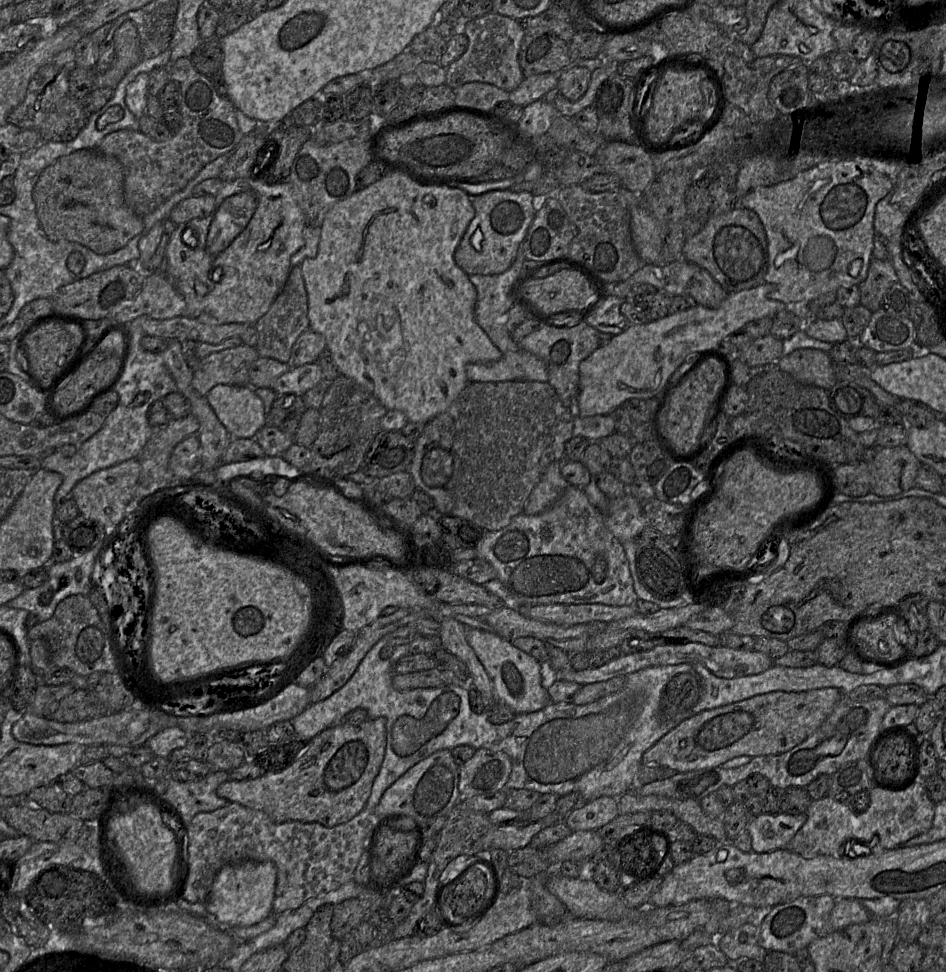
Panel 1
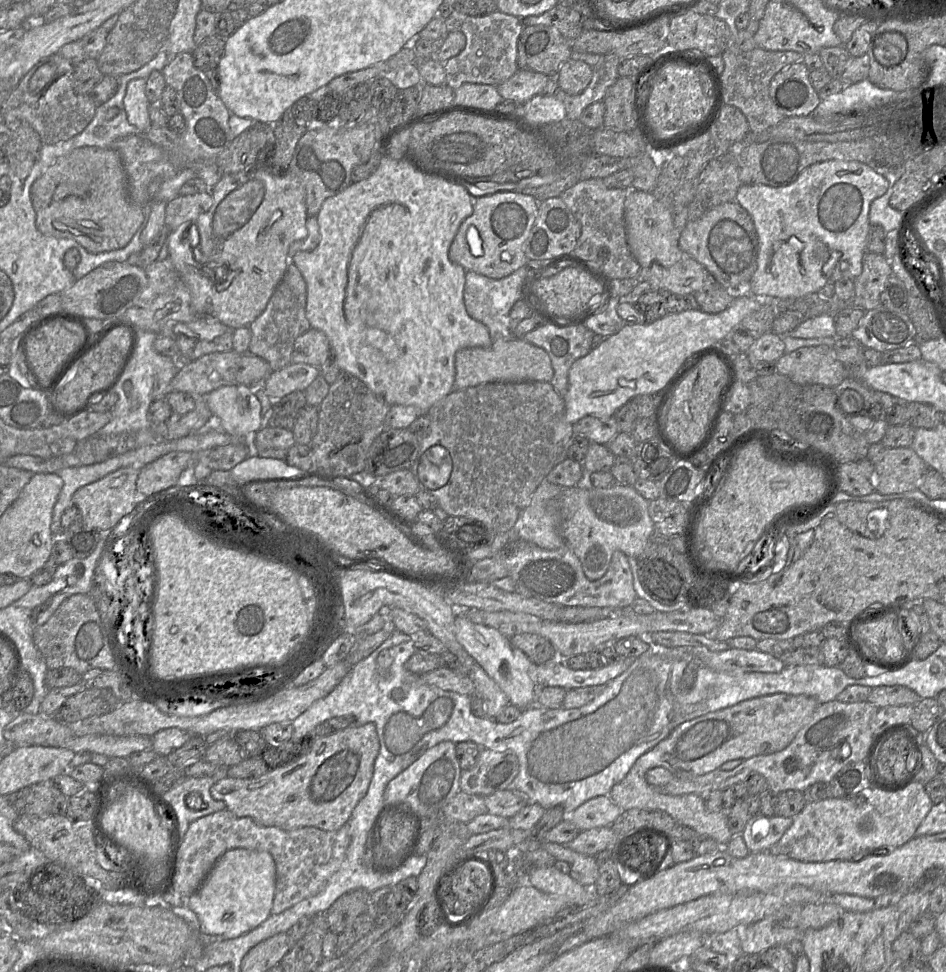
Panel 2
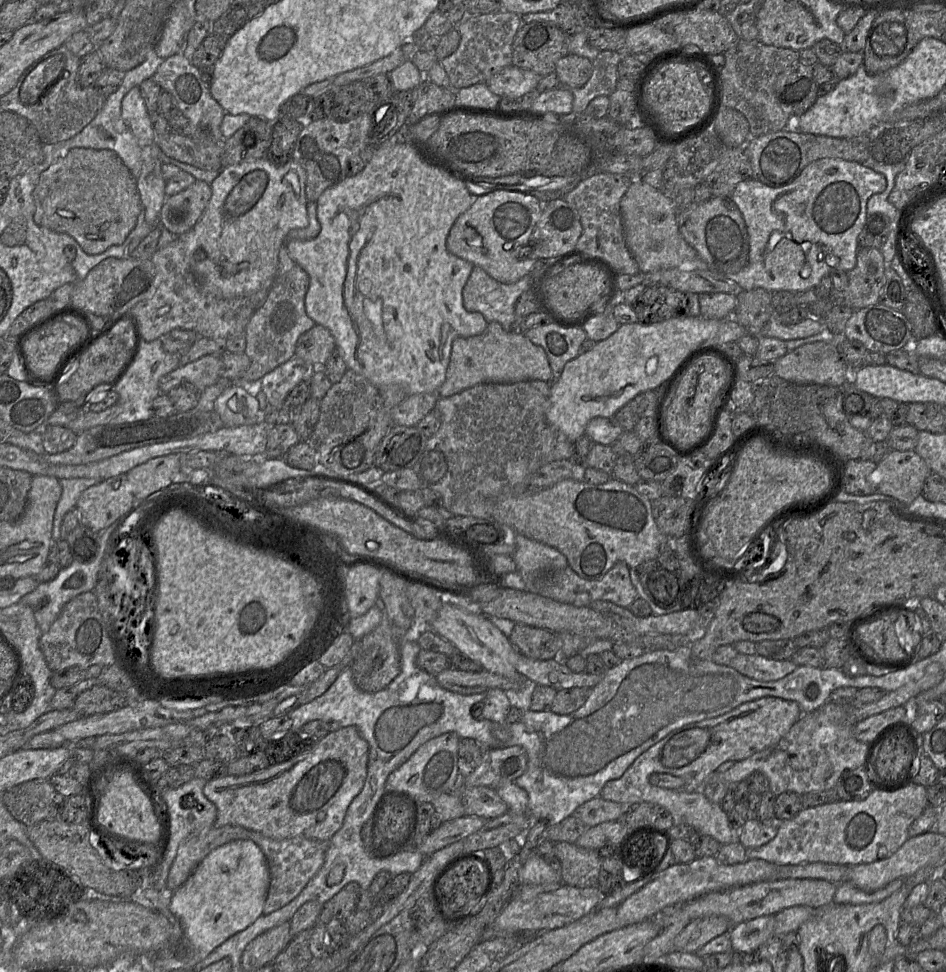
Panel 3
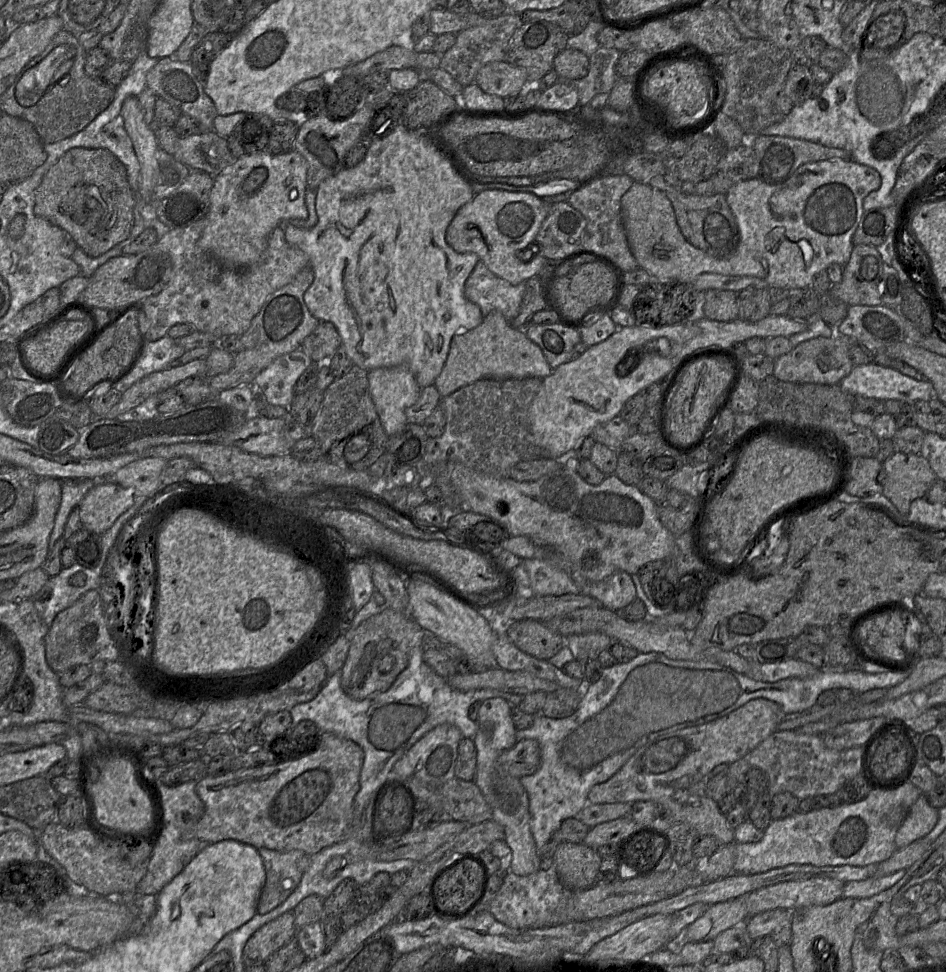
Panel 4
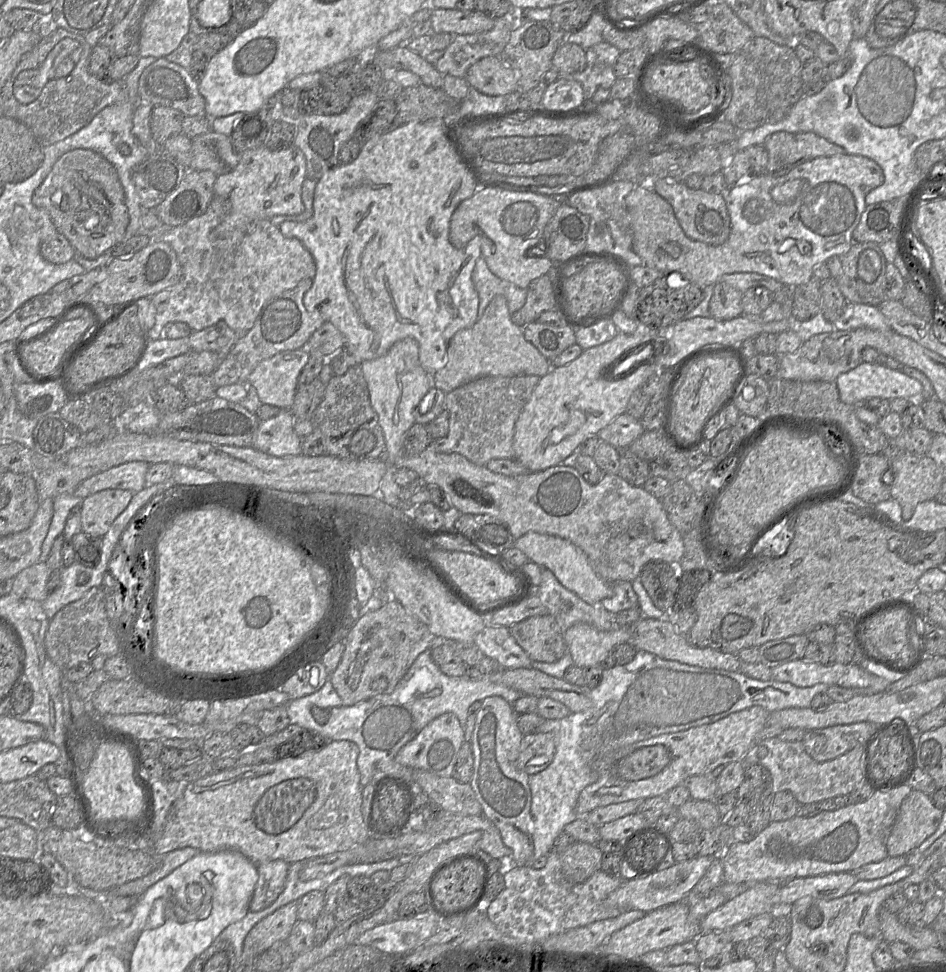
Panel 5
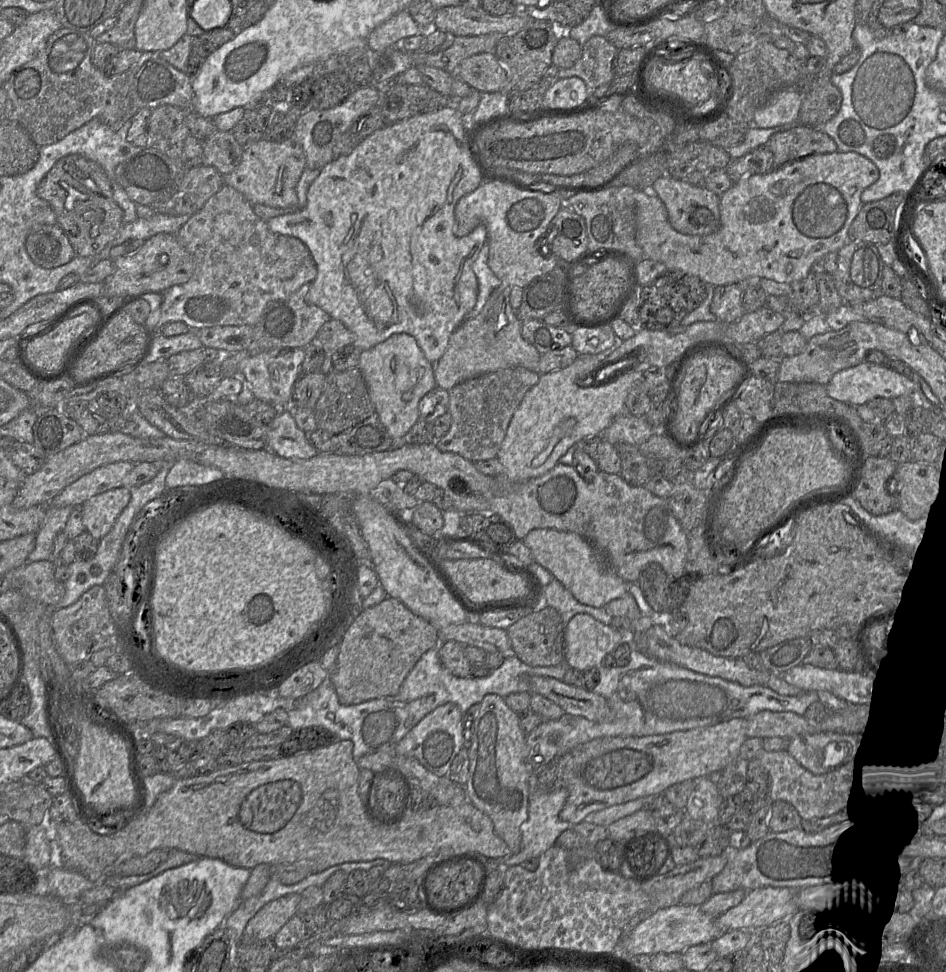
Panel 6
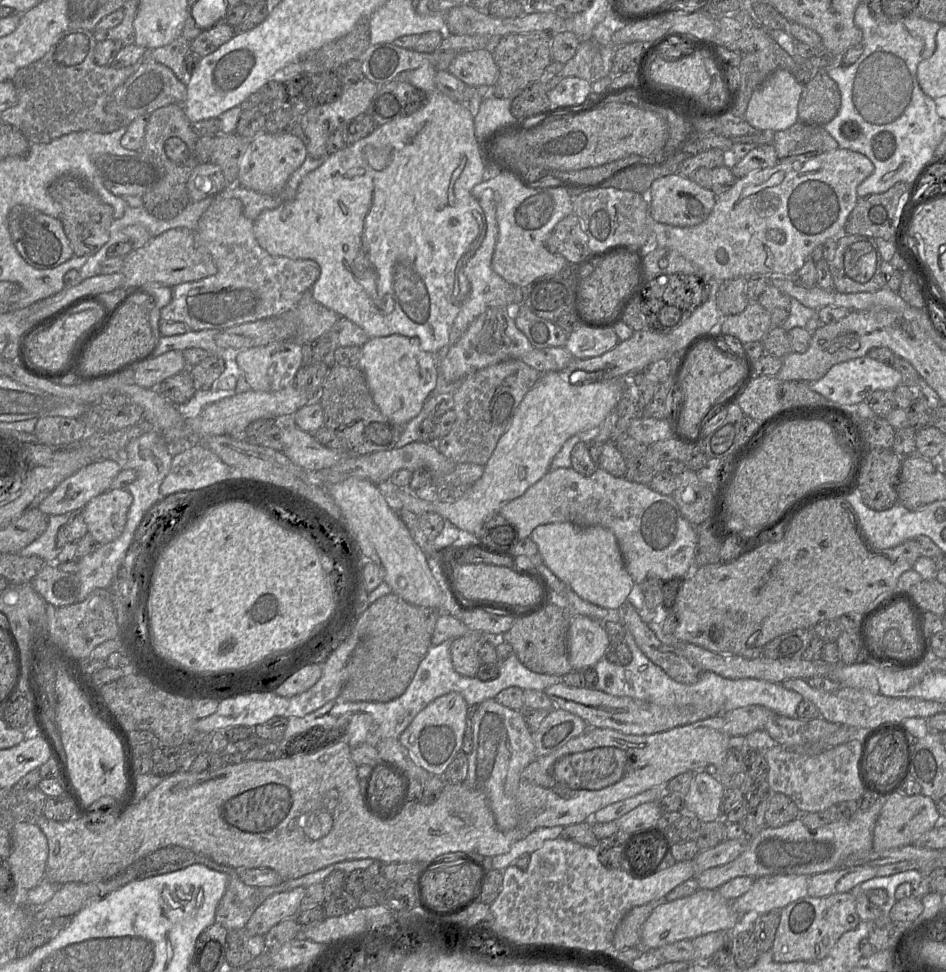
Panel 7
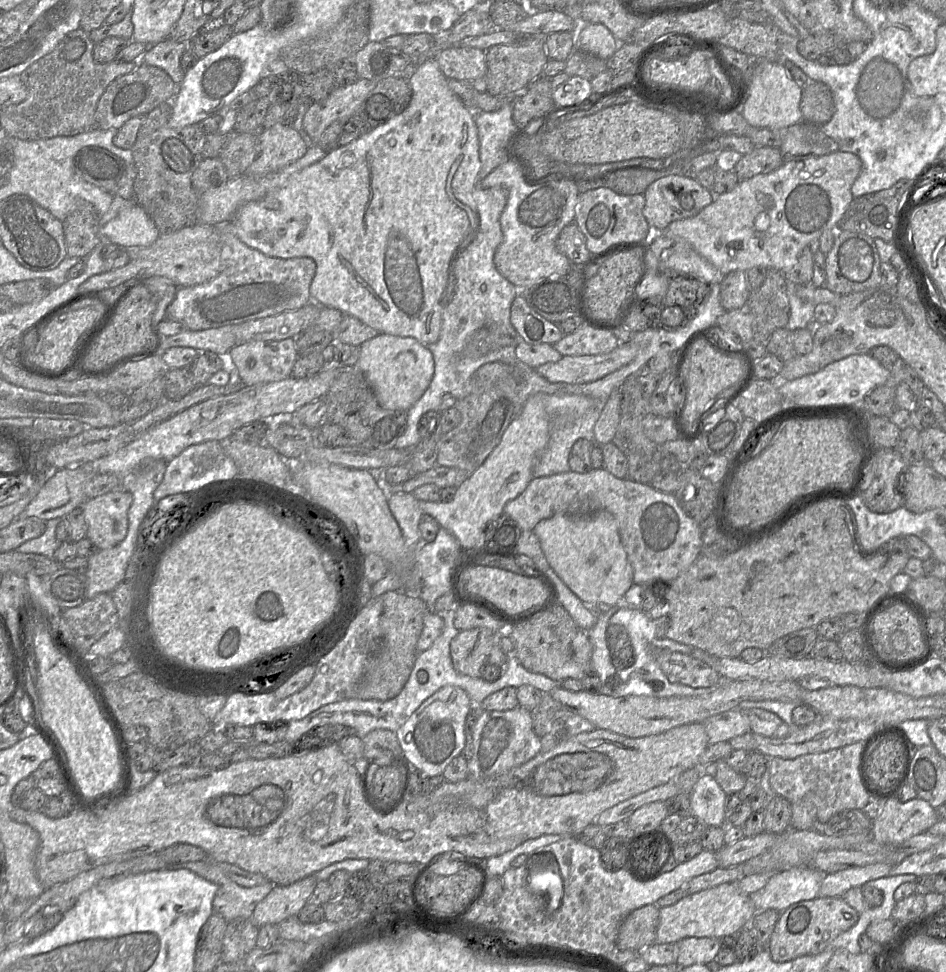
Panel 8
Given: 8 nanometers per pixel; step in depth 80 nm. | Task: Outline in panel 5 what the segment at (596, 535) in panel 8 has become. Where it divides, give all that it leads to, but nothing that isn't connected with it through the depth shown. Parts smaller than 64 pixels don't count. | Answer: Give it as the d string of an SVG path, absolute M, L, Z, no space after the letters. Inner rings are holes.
M530 531L515 540L514 547L521 550L530 561L552 571L564 587L588 604L599 604L613 595L613 583L599 577L583 551L568 540Z

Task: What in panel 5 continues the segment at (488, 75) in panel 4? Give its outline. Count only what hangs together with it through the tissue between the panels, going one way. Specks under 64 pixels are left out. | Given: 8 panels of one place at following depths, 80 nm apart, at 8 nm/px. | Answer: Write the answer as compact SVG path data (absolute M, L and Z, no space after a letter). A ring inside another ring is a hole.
M487 56L475 62L466 72L465 80L470 87L489 96L506 96L516 90L519 73L506 65L499 56Z

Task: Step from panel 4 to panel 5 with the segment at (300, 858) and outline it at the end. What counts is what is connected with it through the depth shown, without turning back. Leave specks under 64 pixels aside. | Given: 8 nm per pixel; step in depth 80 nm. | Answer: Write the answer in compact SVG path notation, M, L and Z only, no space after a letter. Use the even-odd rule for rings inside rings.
M283 860L256 865L258 881L249 904L249 910L253 912L267 908L279 897L284 890L290 868L290 864Z

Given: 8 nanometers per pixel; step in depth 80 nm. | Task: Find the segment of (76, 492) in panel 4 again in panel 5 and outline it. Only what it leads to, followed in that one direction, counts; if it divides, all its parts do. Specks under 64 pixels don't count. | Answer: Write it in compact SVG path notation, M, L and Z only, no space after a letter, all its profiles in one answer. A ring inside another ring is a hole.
M61 493L53 498L53 517L47 535L42 543L39 561L45 562L48 558L56 537L63 533L64 526L71 509L82 503L84 498L73 493Z

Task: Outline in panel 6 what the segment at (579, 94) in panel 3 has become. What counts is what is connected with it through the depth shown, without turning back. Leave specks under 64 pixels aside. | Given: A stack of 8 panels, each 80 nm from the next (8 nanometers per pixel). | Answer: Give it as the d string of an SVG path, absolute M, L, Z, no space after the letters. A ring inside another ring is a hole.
M593 36L582 46L581 58L571 67L559 69L558 78L578 77L582 79L589 89L589 95L592 94L598 86L610 84L615 77L613 61L618 49L607 40L605 36Z

